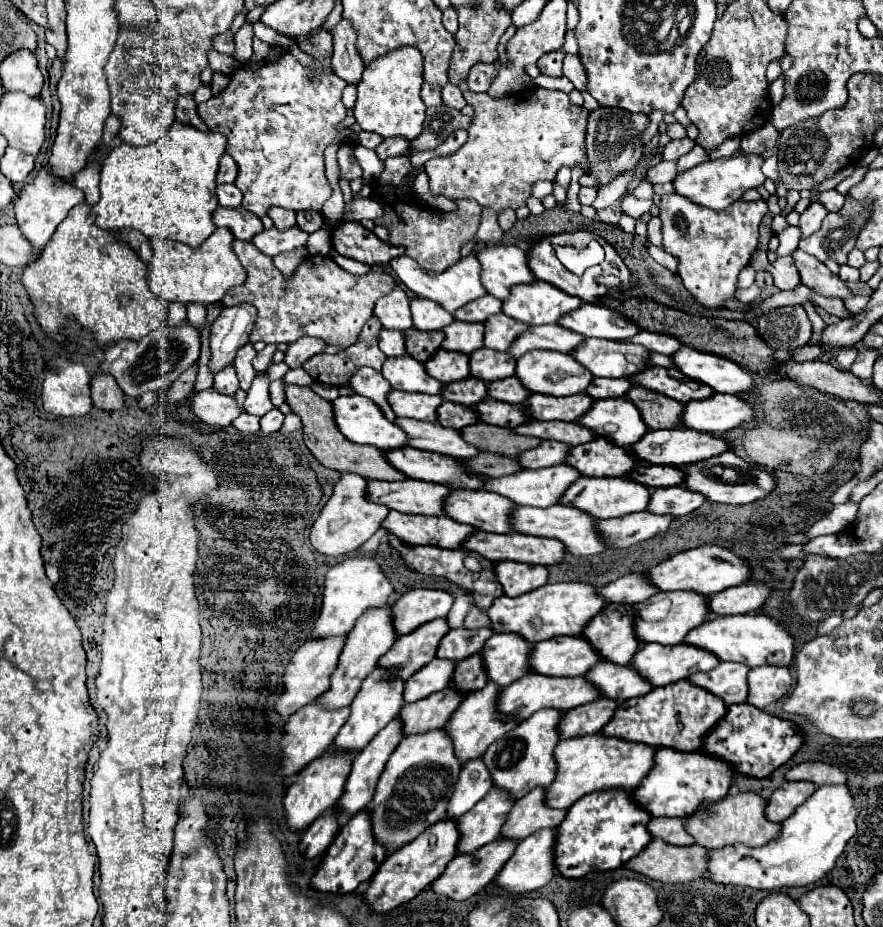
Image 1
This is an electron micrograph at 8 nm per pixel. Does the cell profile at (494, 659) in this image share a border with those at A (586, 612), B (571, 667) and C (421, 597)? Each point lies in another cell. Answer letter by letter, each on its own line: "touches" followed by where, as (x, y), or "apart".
A: touches (514, 633)
B: touches (528, 658)
C: apart

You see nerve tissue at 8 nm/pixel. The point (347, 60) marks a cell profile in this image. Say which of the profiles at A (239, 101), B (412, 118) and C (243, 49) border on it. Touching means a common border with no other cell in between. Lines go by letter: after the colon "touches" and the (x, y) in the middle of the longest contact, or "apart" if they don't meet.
A: touches (337, 75)
B: touches (361, 76)
C: apart

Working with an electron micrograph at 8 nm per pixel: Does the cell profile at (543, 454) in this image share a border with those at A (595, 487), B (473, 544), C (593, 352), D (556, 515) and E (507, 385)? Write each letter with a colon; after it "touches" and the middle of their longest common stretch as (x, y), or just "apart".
A: apart
B: apart
C: apart
D: apart
E: apart

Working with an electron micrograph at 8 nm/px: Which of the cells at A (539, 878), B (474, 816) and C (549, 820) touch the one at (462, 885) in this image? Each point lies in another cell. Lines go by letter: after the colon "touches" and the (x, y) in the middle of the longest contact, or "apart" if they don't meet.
A: touches (505, 862)
B: touches (478, 847)
C: touches (507, 840)

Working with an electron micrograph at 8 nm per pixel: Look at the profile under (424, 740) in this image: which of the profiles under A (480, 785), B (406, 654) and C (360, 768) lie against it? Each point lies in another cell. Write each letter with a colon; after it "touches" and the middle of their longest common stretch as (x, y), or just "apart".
A: touches (452, 791)
B: apart
C: touches (382, 771)

